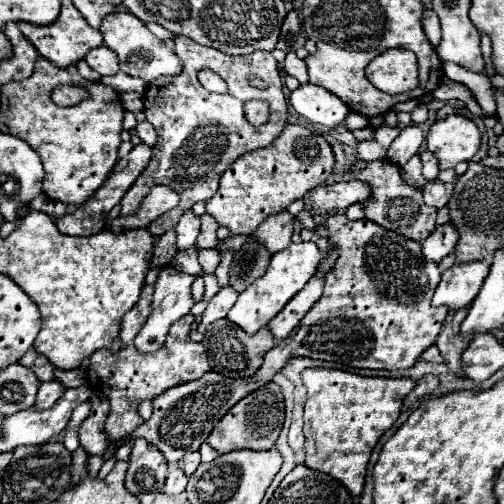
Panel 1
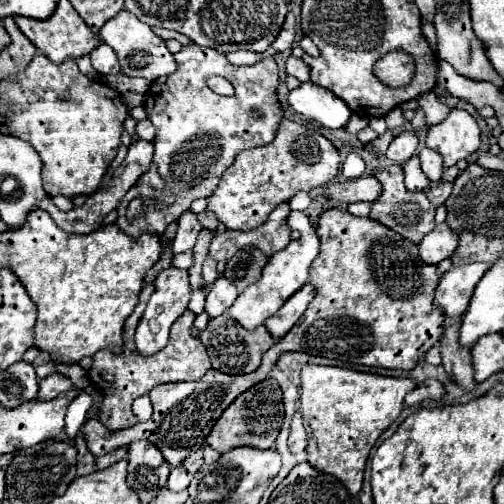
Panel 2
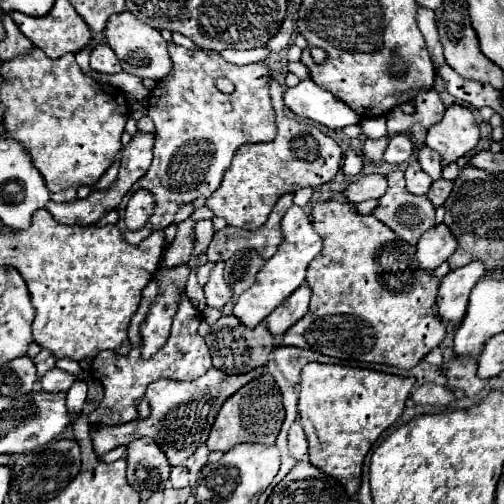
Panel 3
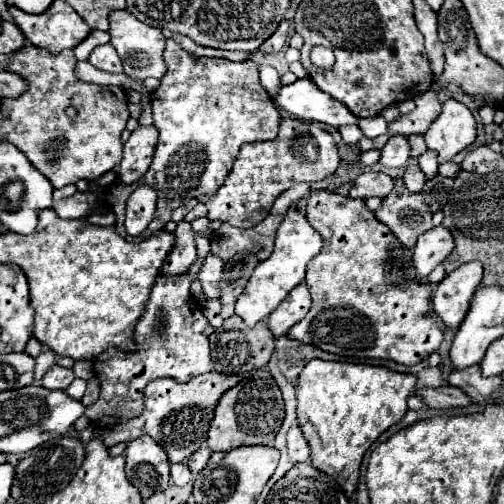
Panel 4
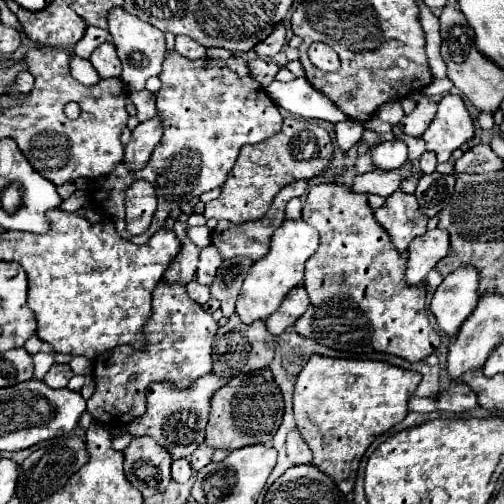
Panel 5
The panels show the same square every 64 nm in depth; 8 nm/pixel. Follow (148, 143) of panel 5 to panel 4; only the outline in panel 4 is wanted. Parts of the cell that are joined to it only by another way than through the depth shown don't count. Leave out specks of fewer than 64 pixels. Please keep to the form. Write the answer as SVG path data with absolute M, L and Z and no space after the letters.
M138 126L130 134L128 142L124 144L122 162L118 164L118 176L122 184L132 184L146 174L152 162L156 140L158 140L158 132L154 126L148 126L148 128Z

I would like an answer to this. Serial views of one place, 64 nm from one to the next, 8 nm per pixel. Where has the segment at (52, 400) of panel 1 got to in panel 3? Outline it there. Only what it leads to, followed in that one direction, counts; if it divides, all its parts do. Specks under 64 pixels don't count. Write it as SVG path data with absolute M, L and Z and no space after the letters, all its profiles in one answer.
M52 368L50 372L46 372L46 376L42 376L40 384L42 392L68 392L70 386L74 384L74 376L64 370Z

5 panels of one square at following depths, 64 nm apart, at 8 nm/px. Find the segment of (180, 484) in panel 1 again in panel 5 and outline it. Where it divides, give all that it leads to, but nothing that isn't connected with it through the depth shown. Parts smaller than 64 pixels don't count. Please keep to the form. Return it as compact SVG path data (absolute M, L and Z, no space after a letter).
M174 460L172 462L172 480L174 482L180 482L180 484L184 484L184 482L188 482L192 478L192 468L190 468L190 464L188 464L188 460Z

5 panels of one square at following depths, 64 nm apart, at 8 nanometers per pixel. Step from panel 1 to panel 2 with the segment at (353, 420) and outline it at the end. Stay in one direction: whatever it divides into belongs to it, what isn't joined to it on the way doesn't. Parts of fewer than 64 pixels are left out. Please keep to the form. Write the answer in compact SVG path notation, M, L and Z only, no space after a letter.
M314 366L302 368L302 416L308 434L308 464L324 474L336 476L352 496L358 496L364 466L378 436L398 418L404 396L416 388L412 378L388 378L364 374L350 368Z

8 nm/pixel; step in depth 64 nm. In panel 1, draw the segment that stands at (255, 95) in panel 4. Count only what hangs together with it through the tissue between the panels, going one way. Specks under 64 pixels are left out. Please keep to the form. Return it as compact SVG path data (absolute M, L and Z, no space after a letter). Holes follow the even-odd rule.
M176 34L172 40L174 40L174 52L184 62L184 70L180 76L164 76L148 84L148 90L144 94L144 114L146 120L154 126L158 142L152 148L150 164L146 166L142 176L136 178L136 182L130 186L130 190L124 194L120 202L122 204L120 214L126 216L134 214L140 208L144 196L158 184L164 184L174 192L178 192L180 204L172 212L160 216L158 222L154 222L148 228L150 234L154 236L162 236L166 230L174 228L180 216L186 210L190 210L196 202L208 202L216 194L222 174L238 156L250 150L270 146L288 124L288 104L282 92L284 82L280 78L276 60L270 52L258 50L246 56L228 56L224 52L200 46L194 40L180 34ZM202 68L220 74L228 84L228 92L210 94L208 90L204 90L204 86L198 82L198 72ZM250 74L258 74L268 84L268 88L266 90L252 88L248 82ZM252 98L266 100L270 106L270 118L262 126L248 124L242 112L244 102Z

